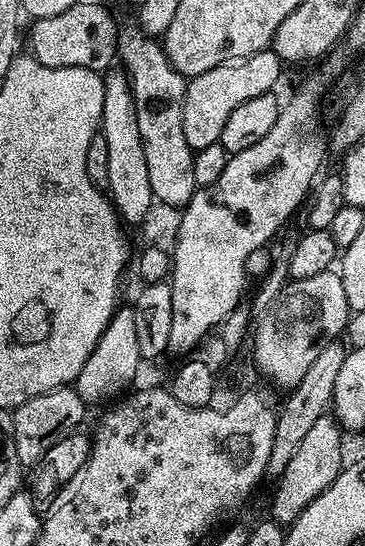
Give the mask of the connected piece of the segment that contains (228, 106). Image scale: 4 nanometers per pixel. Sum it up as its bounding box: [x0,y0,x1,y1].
[184,48,283,151]

